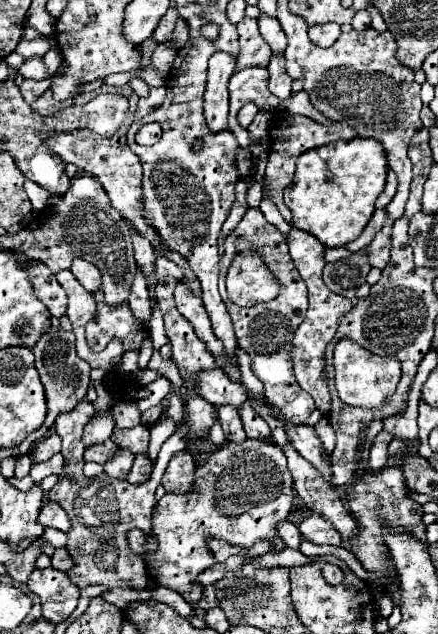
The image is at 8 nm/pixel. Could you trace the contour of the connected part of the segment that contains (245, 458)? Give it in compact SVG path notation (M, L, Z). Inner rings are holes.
M259 441L257 449L243 449L239 443L227 443L225 447L217 449L207 463L197 465L195 477L197 479L195 479L191 493L187 493L187 495L167 493L159 501L159 505L153 509L153 517L151 517L153 535L157 537L157 543L159 543L155 551L145 549L147 533L143 533L139 529L133 529L133 531L127 533L129 547L145 559L147 571L151 573L151 577L157 579L163 587L169 587L169 589L175 589L177 593L181 593L187 603L195 603L197 599L201 599L203 587L195 583L195 577L215 563L213 555L211 555L211 551L207 549L207 543L205 543L207 537L225 539L231 545L241 545L245 549L253 547L259 539L269 537L269 539L275 541L277 551L281 551L281 549L285 549L285 543L277 535L275 525L279 521L287 519L287 515L293 507L293 479L291 479L289 469L287 469L287 459L285 459L285 453L273 443Z

